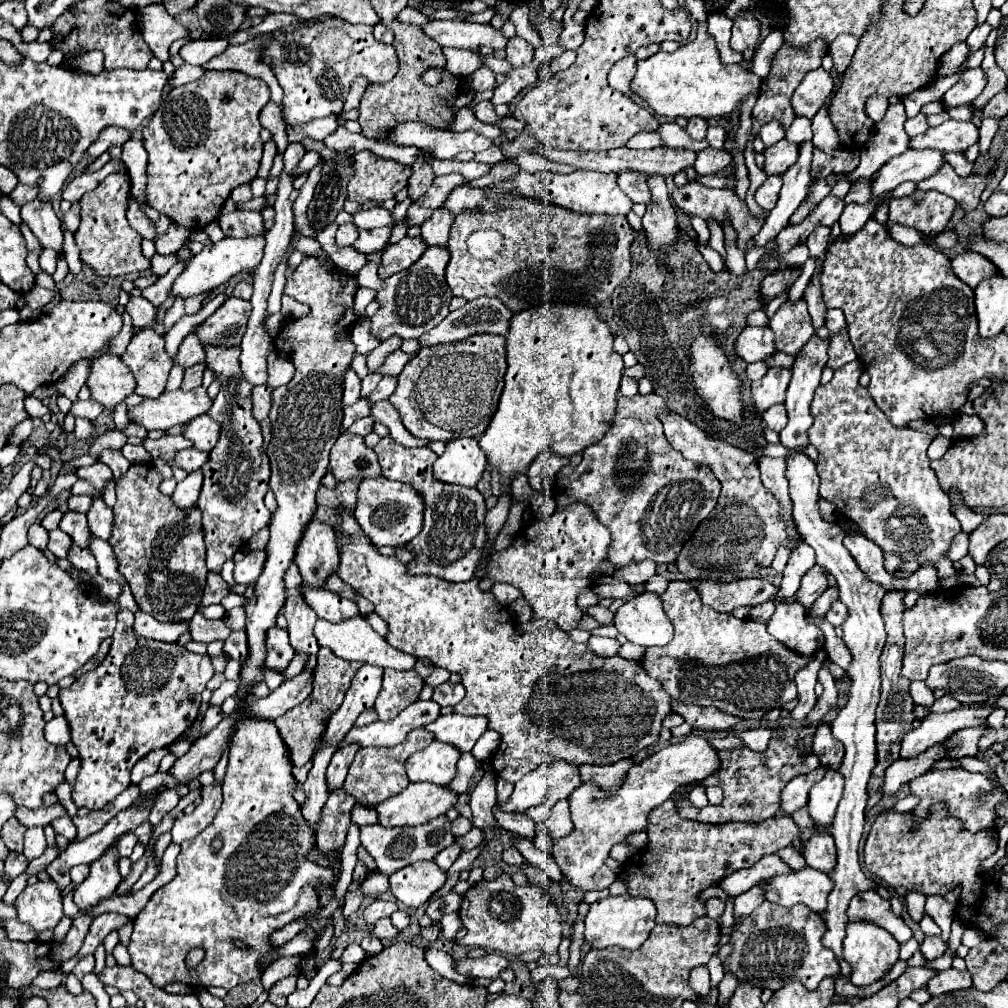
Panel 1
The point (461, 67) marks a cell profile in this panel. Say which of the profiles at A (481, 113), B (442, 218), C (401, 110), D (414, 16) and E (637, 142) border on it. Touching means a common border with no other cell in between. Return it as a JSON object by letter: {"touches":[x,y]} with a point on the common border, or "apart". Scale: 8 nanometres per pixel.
{"A":"apart","B":"apart","C":{"touches":[445,57]},"D":"apart","E":"apart"}

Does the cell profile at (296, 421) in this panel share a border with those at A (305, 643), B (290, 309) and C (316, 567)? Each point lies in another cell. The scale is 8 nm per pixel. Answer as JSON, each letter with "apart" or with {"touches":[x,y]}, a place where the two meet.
{"A":{"touches":[284,601]},"B":{"touches":[301,303]},"C":{"touches":[302,538]}}

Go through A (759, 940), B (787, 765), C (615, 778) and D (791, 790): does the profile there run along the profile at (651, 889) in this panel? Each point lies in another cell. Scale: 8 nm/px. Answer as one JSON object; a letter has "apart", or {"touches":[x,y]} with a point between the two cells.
{"A":"apart","B":{"touches":[720,823]},"C":"apart","D":{"touches":[784,814]}}

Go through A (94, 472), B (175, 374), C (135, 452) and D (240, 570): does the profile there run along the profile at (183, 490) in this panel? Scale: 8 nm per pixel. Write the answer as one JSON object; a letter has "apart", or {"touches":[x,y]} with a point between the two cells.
{"A":"apart","B":"apart","C":"apart","D":"apart"}

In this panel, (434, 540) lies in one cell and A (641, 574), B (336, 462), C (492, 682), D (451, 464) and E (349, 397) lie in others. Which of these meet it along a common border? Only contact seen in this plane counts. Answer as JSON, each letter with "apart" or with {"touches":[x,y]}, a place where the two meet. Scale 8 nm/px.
{"A":"apart","B":{"touches":[377,461]},"C":{"touches":[436,576]},"D":{"touches":[447,483]},"E":"apart"}

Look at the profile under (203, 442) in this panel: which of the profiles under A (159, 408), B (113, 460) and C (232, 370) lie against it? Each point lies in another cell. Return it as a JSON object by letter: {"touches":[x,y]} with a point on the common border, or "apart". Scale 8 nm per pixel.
{"A":{"touches":[196,417]},"B":"apart","C":{"touches":[219,430]}}

